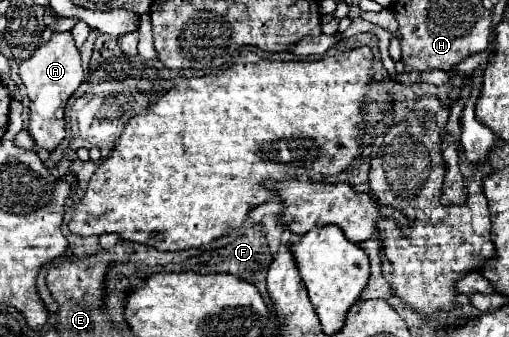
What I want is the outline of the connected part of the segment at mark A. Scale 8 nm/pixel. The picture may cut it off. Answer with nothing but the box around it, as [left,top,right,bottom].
[20,33,82,151]

